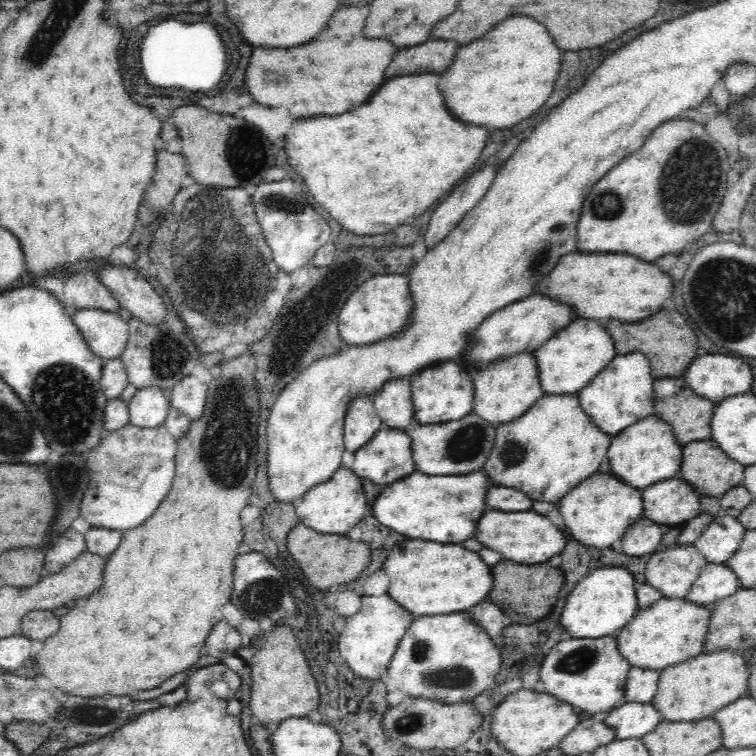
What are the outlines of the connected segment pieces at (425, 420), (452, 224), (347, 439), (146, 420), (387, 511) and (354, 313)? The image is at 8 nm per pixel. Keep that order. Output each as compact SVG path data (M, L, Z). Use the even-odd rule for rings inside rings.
M453 360L424 369L417 375L410 375L407 380L410 383L414 419L421 425L438 424L460 420L470 414L474 401L472 373L466 365Z
M490 164L478 170L474 176L470 176L462 186L458 186L454 192L448 194L448 198L436 208L428 232L426 232L426 246L432 248L432 244L446 238L448 232L452 232L458 224L458 220L464 218L464 214L476 206L476 202L486 194L490 184L502 164Z
M373 396L355 397L343 420L345 450L356 452L372 440L375 432L384 428L382 419L373 406Z
M158 386L138 389L127 403L129 422L140 428L158 428L166 420L169 402Z
M412 472L407 478L386 484L370 510L382 525L394 532L444 544L460 544L474 534L478 518L486 508L488 488L490 478L484 472L462 476L426 476Z
M400 270L368 278L348 298L338 316L339 337L344 338L349 347L362 347L388 340L388 337L398 336L409 323L409 314L413 307L408 279Z

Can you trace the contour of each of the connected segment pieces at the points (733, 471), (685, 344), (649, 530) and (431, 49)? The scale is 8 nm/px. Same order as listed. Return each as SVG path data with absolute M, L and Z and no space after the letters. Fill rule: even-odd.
M715 440L682 446L682 479L690 482L702 496L719 497L743 482L745 468L730 460Z
M668 306L661 308L656 314L636 322L636 324L628 324L628 322L620 322L620 320L610 320L606 324L606 330L610 332L614 344L616 344L616 354L626 354L626 352L642 352L649 361L652 368L651 375L656 379L666 377L682 377L684 370L690 366L690 362L696 358L696 334L688 328L686 320L670 310Z
M640 518L636 524L630 525L630 530L624 533L622 546L628 556L644 556L652 554L660 544L663 534L660 527L652 520Z
M430 40L426 44L398 50L390 68L386 70L388 78L406 76L406 74L426 74L426 72L444 72L452 64L458 44L454 40Z

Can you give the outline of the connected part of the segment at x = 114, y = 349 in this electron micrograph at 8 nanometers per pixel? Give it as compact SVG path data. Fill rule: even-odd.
M80 309L72 320L90 351L105 362L119 358L129 340L128 323L118 312Z

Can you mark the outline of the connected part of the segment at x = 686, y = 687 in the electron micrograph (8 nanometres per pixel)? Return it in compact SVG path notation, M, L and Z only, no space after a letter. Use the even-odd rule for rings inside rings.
M726 649L702 652L659 671L658 688L650 703L658 710L662 719L670 722L689 723L708 719L730 702L748 695L748 668L740 651Z

